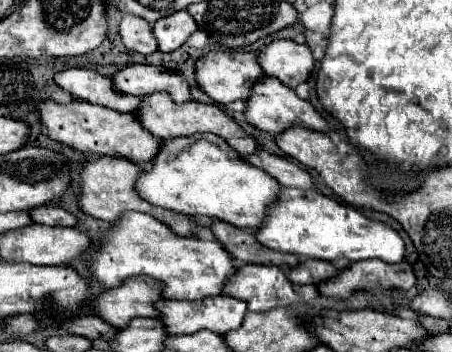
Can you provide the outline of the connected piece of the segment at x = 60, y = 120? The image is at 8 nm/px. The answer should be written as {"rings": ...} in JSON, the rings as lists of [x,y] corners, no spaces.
{"rings":[[[44,101],[44,103],[38,103],[36,109],[40,113],[42,133],[46,127],[46,137],[58,143],[64,143],[72,149],[78,149],[82,153],[92,151],[98,155],[128,159],[132,163],[148,163],[150,159],[154,159],[154,151],[158,151],[160,141],[154,139],[148,131],[142,131],[142,127],[134,123],[134,115],[130,113],[118,113],[118,111],[98,107],[86,101],[72,101],[68,105]]]}

